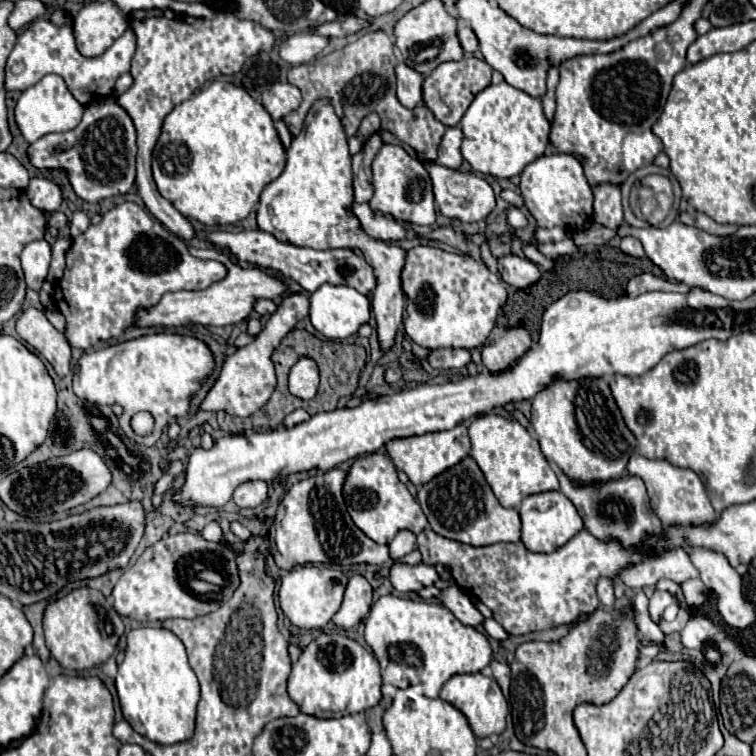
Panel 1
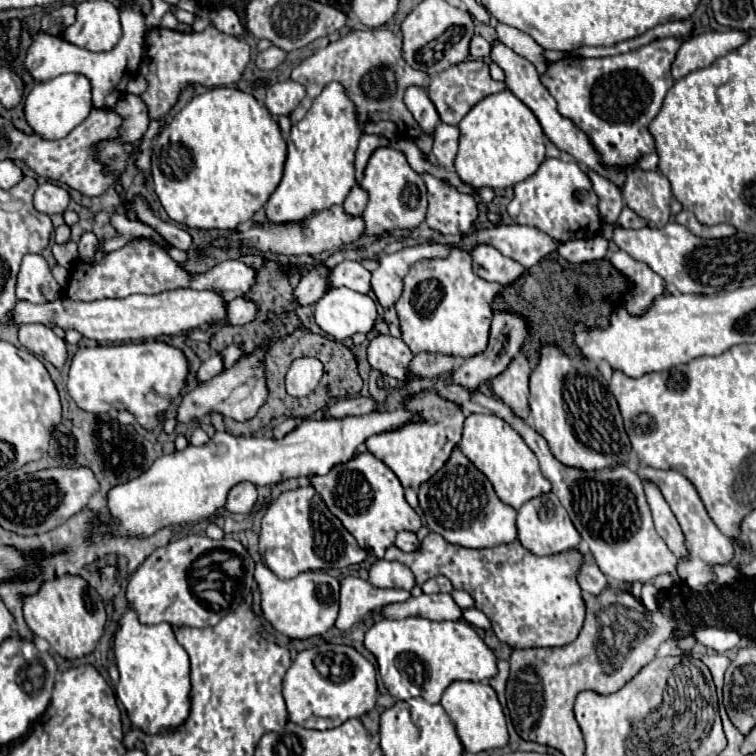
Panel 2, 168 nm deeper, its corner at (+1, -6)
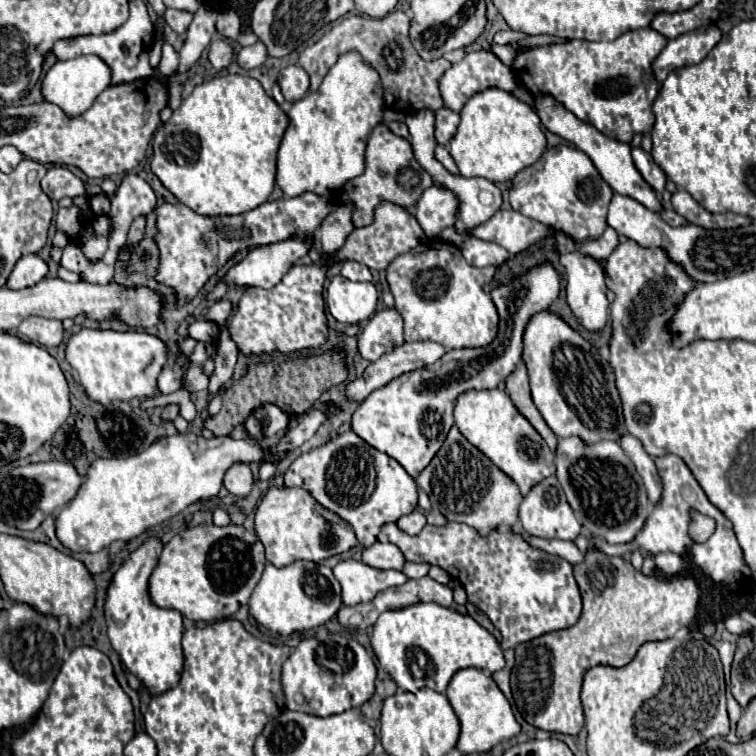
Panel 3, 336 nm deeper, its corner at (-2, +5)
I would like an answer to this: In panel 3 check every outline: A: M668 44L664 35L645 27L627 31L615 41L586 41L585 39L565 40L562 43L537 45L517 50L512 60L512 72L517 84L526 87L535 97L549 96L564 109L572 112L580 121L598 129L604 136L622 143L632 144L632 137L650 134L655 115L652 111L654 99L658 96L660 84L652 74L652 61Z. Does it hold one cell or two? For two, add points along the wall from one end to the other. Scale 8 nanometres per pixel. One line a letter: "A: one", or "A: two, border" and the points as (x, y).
A: one

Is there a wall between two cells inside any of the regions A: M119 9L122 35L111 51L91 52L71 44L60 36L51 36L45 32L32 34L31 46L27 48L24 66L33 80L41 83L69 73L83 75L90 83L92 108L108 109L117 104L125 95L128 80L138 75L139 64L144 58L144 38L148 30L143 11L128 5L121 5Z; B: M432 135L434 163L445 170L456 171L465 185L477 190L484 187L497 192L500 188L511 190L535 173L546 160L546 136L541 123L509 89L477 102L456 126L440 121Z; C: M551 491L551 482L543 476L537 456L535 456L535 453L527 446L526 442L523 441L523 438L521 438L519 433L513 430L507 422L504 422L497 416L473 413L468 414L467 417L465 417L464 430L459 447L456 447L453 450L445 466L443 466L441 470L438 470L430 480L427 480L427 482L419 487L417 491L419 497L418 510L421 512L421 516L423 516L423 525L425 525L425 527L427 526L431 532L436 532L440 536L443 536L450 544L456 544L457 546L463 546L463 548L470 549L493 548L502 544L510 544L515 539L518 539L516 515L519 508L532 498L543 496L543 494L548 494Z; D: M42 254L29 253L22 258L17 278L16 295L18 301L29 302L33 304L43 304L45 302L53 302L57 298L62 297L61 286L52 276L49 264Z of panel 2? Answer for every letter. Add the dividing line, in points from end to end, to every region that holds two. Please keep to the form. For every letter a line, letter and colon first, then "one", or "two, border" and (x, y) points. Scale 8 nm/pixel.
A: one
B: two, border (458, 125), (459, 136), (453, 162), (454, 169)
C: two, border (459, 447), (460, 451), (488, 479), (496, 495), (516, 511)
D: one

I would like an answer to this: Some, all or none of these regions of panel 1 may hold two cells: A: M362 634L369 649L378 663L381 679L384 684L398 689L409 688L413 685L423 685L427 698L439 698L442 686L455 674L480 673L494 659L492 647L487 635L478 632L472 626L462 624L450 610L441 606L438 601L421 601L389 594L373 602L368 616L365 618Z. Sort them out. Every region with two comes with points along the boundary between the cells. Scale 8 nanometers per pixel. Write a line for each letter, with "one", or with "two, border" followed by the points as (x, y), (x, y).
A: one

